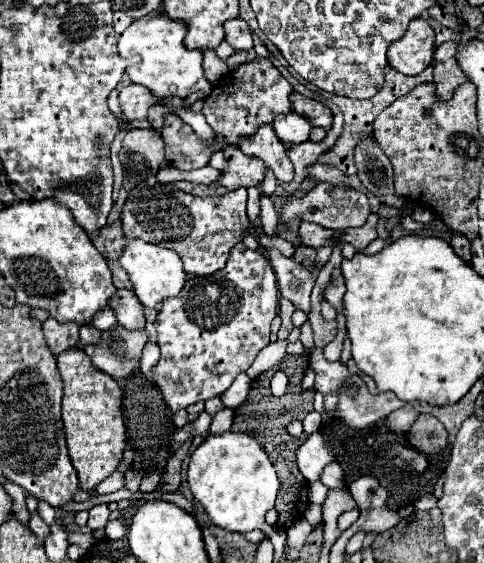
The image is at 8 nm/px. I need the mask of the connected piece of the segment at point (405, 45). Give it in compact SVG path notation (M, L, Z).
M415 18L401 40L393 42L387 50L389 66L401 74L421 74L433 62L435 30L429 22Z

